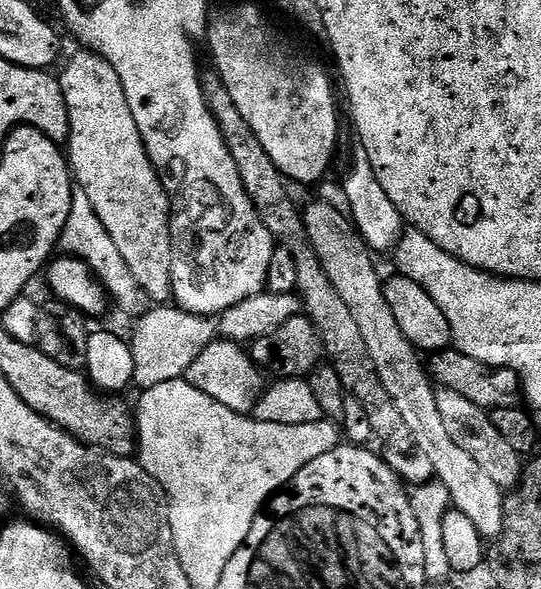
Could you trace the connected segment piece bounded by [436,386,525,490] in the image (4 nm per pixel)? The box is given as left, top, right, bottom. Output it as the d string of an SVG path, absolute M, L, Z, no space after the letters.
M437 387L436 397L438 398L438 410L442 413L442 422L446 422L446 430L450 430L450 438L490 474L490 478L498 484L501 490L511 490L520 482L524 475L525 461L506 443L506 438L498 434L491 415L485 409L474 406L470 398L462 398L462 394L454 394L454 390L449 388Z

